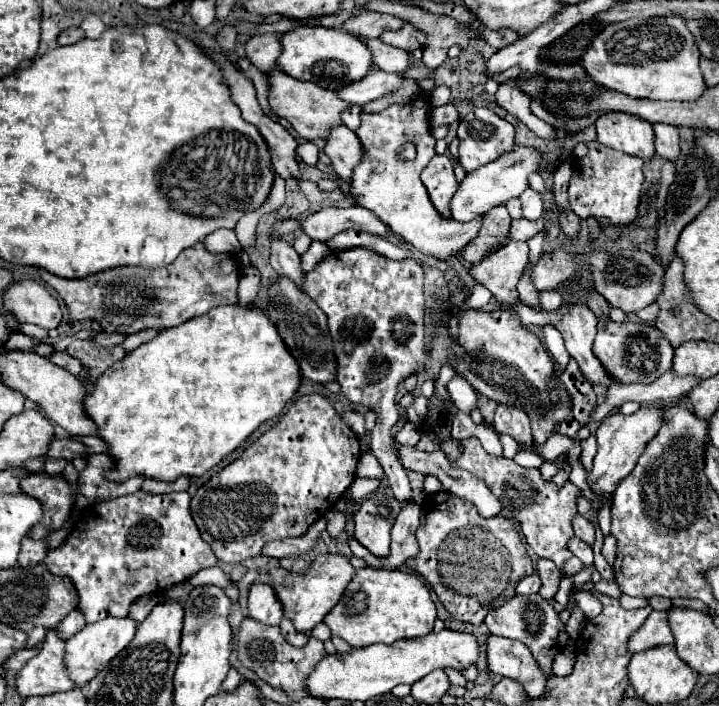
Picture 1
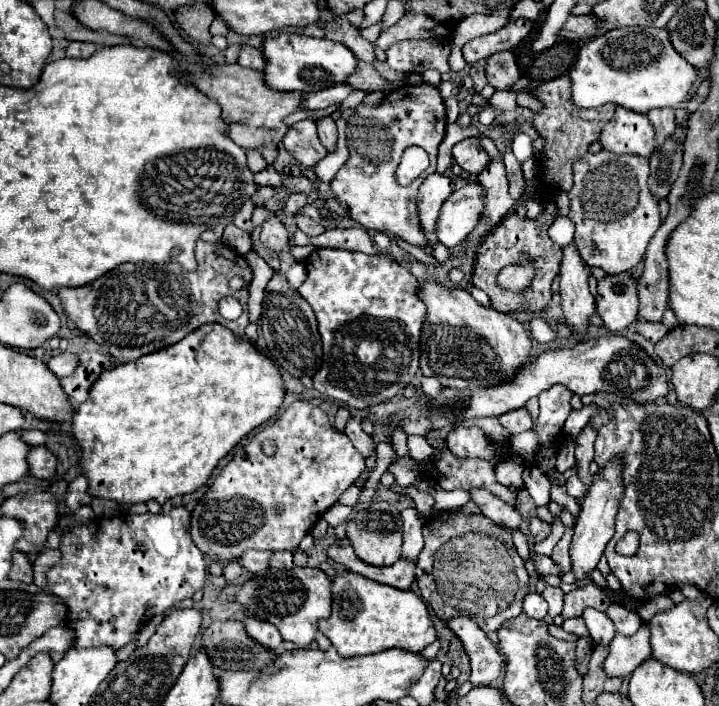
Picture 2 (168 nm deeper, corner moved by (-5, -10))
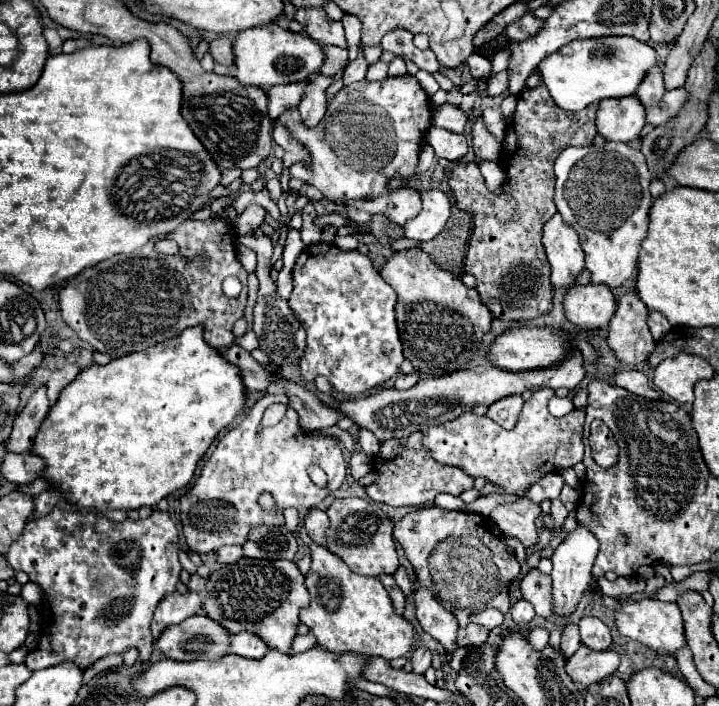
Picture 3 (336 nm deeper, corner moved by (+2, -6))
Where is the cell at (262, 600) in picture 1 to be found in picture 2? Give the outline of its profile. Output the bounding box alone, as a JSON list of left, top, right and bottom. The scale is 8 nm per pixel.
[244,617,282,651]

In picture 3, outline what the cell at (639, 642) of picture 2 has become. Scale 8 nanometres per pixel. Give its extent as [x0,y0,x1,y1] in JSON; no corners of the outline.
[567,647,621,689]

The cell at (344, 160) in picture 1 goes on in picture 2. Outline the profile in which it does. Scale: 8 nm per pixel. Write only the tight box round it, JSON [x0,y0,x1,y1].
[316,117,336,153]

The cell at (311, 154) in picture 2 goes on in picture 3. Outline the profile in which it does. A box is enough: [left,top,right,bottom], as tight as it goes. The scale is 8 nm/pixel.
[279,75,433,199]

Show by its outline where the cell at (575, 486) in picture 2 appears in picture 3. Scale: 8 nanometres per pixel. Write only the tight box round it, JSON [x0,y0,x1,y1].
[551,499,567,535]

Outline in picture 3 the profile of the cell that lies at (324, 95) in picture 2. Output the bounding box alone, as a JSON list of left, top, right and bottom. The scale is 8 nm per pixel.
[267,83,307,119]

